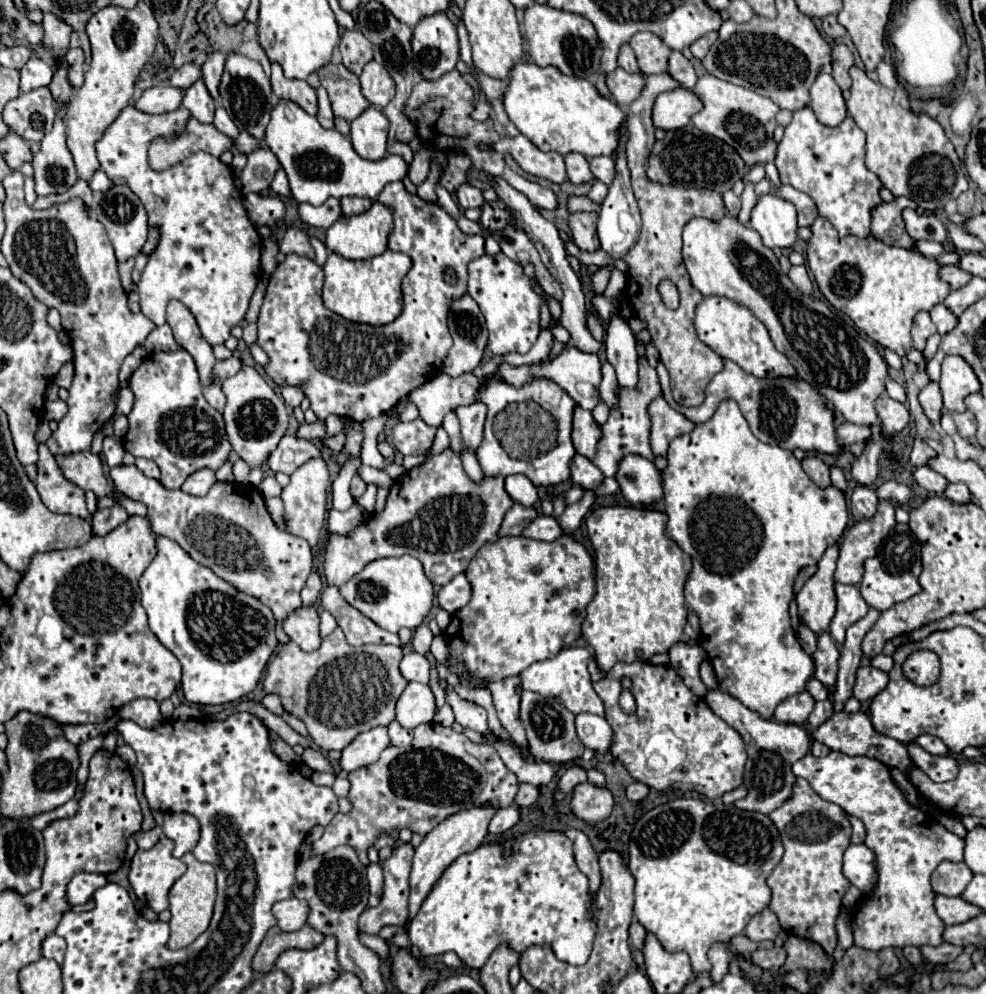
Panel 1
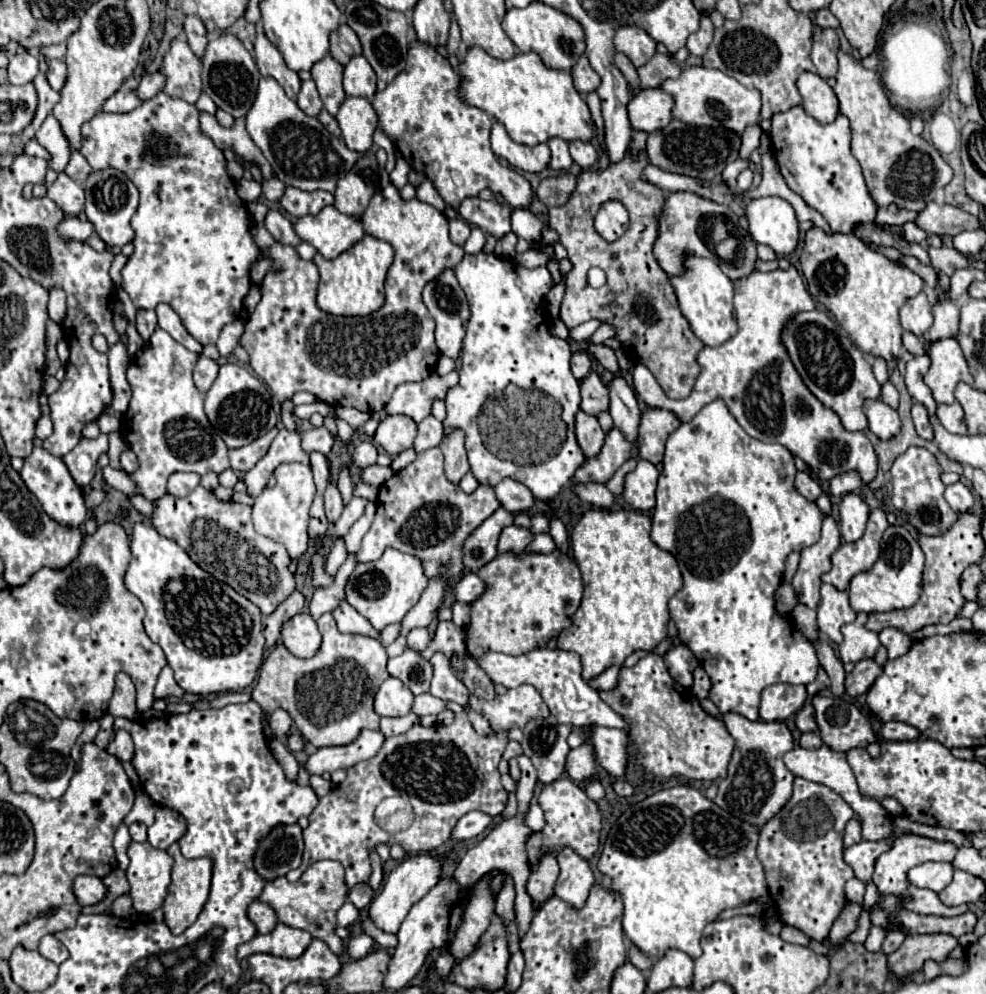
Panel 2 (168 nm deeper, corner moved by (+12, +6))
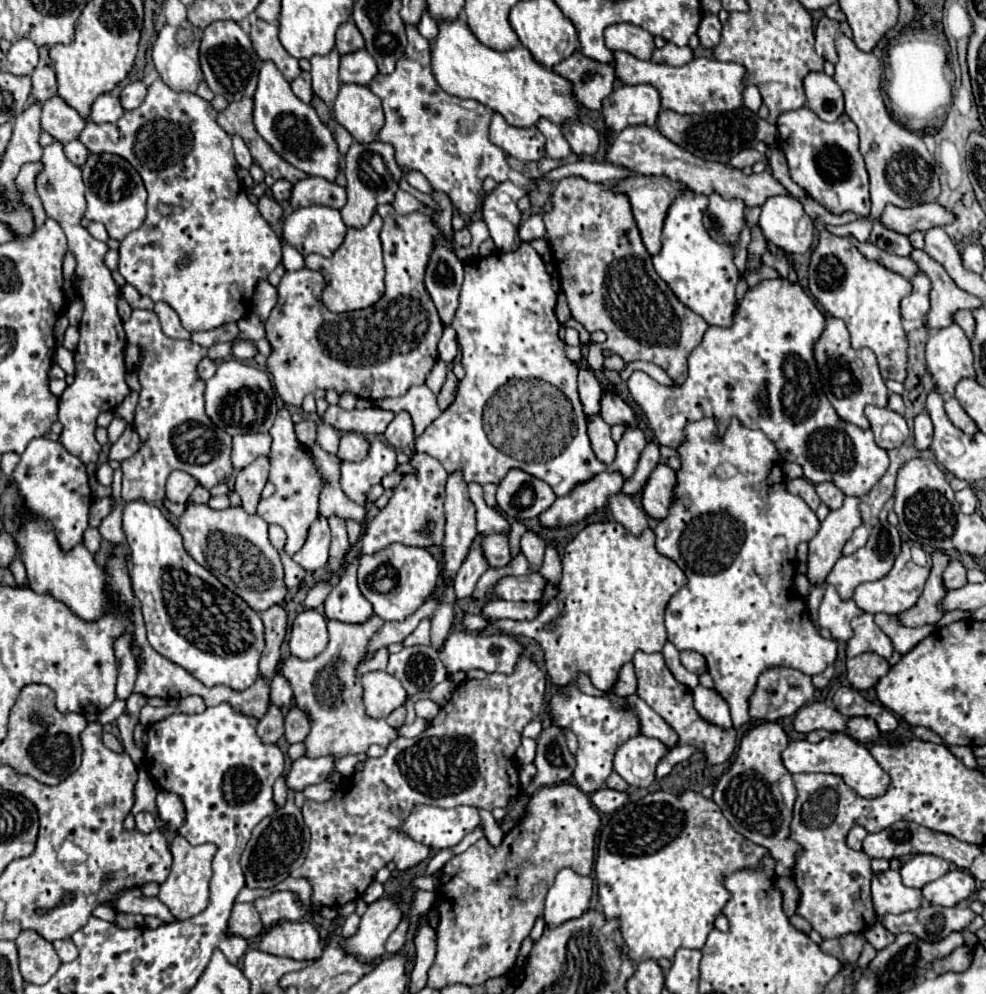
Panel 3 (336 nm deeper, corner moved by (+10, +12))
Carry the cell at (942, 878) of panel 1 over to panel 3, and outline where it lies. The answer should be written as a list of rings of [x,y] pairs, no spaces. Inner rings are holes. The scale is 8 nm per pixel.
[[[917,853],[909,857],[901,867],[901,877],[907,887],[925,887],[949,871],[949,863],[937,855]]]

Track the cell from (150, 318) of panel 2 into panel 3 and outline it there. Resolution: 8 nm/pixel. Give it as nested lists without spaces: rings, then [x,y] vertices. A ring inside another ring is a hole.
[[[125,285],[123,289],[121,289],[121,295],[125,297],[125,301],[133,307],[133,309],[153,309],[153,301],[149,299],[149,297],[145,297],[145,295],[141,295],[135,287],[131,287],[131,285]]]

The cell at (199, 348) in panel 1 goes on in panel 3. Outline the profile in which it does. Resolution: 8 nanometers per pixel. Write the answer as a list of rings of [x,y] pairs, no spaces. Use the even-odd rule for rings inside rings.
[[[163,301],[155,303],[155,313],[157,313],[159,321],[161,321],[161,327],[163,327],[165,335],[175,337],[175,339],[191,339],[191,333],[181,327],[179,315],[167,303],[163,303]]]

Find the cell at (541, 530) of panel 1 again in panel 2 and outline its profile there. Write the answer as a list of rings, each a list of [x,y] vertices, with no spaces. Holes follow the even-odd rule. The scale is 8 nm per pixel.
[[[507,527],[503,529],[503,533],[499,535],[499,545],[497,545],[497,553],[521,553],[533,539],[533,533],[529,529],[521,529],[521,527]]]

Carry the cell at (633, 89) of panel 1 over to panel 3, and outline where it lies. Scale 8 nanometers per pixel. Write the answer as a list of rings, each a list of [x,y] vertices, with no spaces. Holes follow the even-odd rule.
[[[579,51],[557,63],[553,71],[573,83],[575,99],[589,109],[601,109],[603,99],[613,91],[613,69],[581,55]]]

